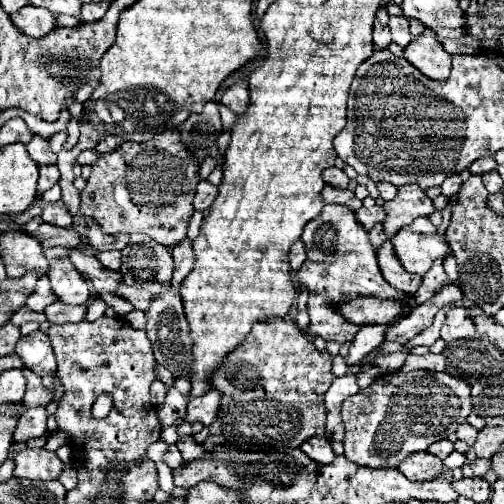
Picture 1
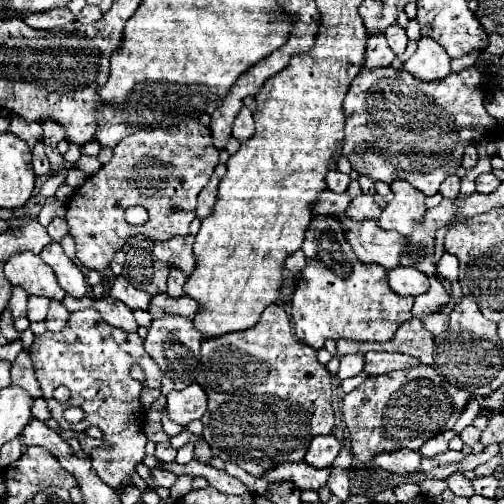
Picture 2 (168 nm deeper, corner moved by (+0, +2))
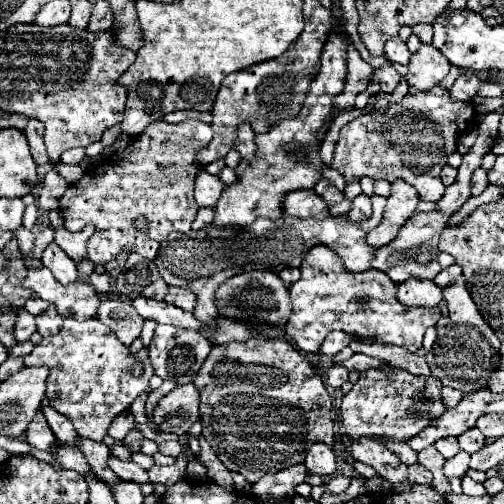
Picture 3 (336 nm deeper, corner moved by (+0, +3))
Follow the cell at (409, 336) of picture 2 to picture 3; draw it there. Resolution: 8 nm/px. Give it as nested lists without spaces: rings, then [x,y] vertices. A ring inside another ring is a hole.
[[[352,340],[350,348],[354,352],[360,352],[360,354],[366,354],[366,356],[374,356],[378,360],[384,360],[390,366],[402,368],[402,370],[406,370],[410,374],[432,376],[428,364],[426,364],[426,358],[416,356],[412,352],[406,352],[406,350],[400,350],[398,346],[386,346],[386,344],[368,342],[368,340]]]

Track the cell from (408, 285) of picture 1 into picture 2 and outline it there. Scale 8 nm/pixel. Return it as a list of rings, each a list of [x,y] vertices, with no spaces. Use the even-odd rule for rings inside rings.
[[[394,267],[392,271],[386,271],[386,275],[392,291],[402,297],[416,297],[420,293],[426,293],[430,287],[428,277],[416,267]]]

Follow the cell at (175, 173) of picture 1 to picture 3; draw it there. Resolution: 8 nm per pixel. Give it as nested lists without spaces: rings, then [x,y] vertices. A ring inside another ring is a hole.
[[[162,120],[152,122],[140,138],[132,138],[128,142],[128,148],[124,152],[112,154],[112,158],[106,158],[94,168],[88,168],[84,176],[70,184],[60,198],[60,212],[64,216],[64,228],[70,232],[80,232],[86,224],[94,224],[96,232],[88,240],[88,258],[94,264],[106,264],[108,260],[114,260],[118,252],[122,252],[128,244],[134,242],[138,228],[134,226],[134,220],[144,216],[146,218],[146,232],[152,240],[162,242],[170,232],[190,232],[190,226],[196,218],[198,206],[194,200],[194,178],[200,170],[196,166],[196,154],[208,146],[212,140],[212,128],[210,124],[204,124],[200,120],[184,120],[180,124],[166,124]]]

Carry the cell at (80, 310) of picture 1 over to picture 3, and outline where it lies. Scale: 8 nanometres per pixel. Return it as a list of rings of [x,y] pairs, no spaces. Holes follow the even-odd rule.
[[[48,306],[48,310],[40,316],[36,316],[36,326],[38,326],[38,334],[40,336],[52,336],[58,334],[60,326],[62,326],[62,316],[56,312],[54,306]]]

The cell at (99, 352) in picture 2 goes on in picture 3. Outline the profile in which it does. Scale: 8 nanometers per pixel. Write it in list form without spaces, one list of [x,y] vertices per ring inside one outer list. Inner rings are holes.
[[[64,318],[64,324],[56,336],[48,336],[42,344],[34,346],[32,354],[24,358],[26,366],[48,364],[50,378],[46,396],[50,406],[72,420],[80,436],[100,442],[110,422],[124,410],[130,408],[134,398],[148,388],[148,380],[154,374],[148,350],[142,348],[138,354],[130,356],[124,344],[104,326],[100,320],[74,320]],[[140,360],[144,366],[142,376],[132,374],[134,362]]]

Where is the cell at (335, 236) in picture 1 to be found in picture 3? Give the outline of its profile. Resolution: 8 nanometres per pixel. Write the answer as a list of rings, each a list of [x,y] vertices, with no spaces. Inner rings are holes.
[[[322,244],[314,246],[306,254],[300,266],[300,272],[302,272],[302,278],[288,288],[290,300],[292,300],[292,314],[284,326],[284,332],[302,352],[310,352],[310,354],[320,352],[324,338],[332,330],[342,330],[352,338],[374,338],[382,344],[392,344],[392,346],[406,348],[408,352],[416,352],[418,348],[422,348],[422,338],[426,328],[436,326],[440,318],[440,308],[408,308],[400,304],[396,298],[396,284],[386,274],[380,274],[380,270],[366,270],[358,274],[342,270],[340,258]]]

